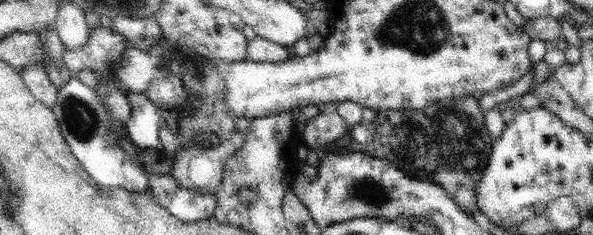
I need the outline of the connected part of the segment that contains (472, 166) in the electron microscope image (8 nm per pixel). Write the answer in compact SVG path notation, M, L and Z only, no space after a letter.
M465 96L453 98L449 101L439 101L423 110L389 110L381 109L372 120L375 128L372 141L372 154L375 157L387 159L395 168L405 172L405 175L419 179L428 177L431 181L439 183L453 201L469 215L480 212L475 200L475 187L481 178L481 171L486 165L491 143L496 138L491 138L484 123L484 111L479 107L479 98Z

